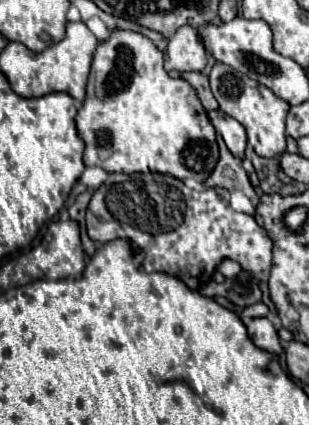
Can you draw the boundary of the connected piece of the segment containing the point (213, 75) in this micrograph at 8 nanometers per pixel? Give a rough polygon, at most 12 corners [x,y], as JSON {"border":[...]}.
{"border":[[222,62],[210,88],[258,156],[286,150],[290,104]]}

